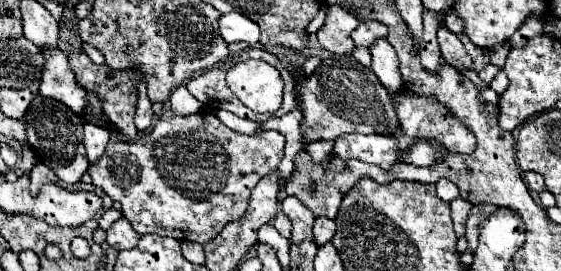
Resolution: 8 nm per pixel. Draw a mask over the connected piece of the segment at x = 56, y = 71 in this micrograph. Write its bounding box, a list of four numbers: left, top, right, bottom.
[40,50,86,120]

